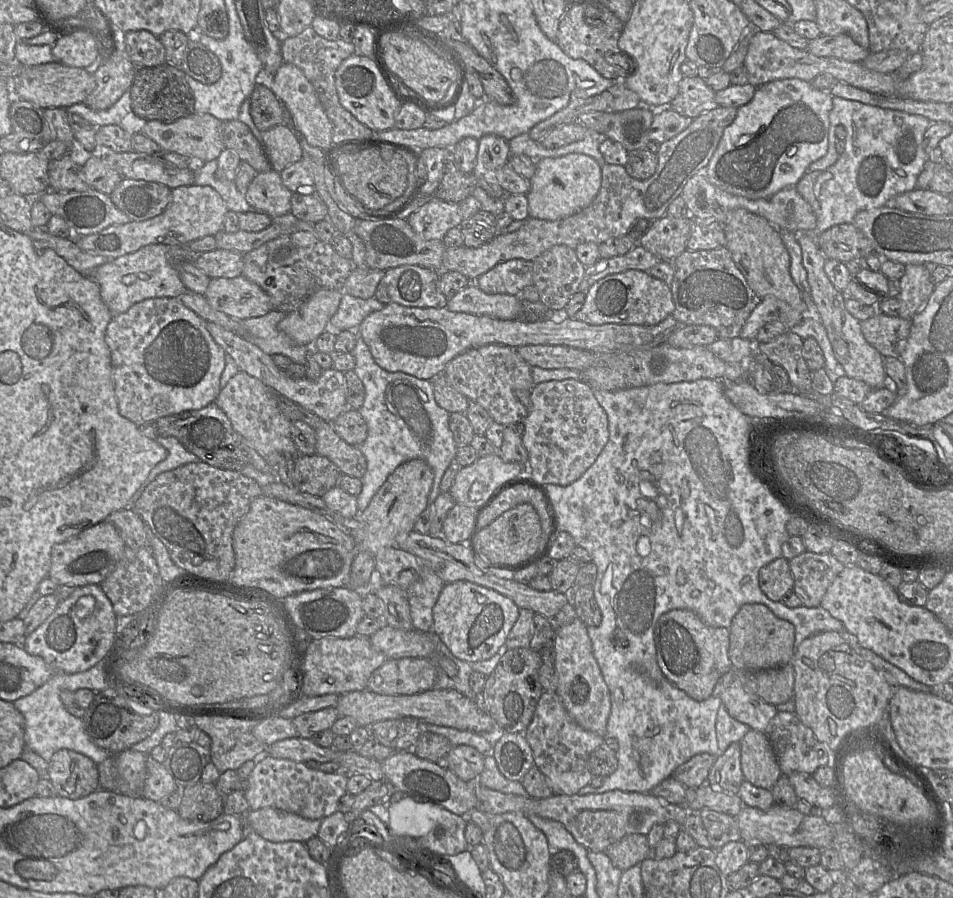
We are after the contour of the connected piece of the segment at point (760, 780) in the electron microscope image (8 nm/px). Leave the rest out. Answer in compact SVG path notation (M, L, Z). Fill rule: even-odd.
M751 728L739 743L744 779L756 787L771 789L782 772L766 734Z

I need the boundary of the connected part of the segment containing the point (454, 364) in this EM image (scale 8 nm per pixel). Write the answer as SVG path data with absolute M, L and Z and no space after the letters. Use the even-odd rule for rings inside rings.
M486 345L480 348L467 350L452 359L445 367L444 374L451 385L461 394L466 396L469 401L481 405L493 418L494 422L505 427L515 423L524 423L527 417L527 409L517 399L515 391L518 389L532 390L535 386L531 375L531 366L523 360L516 352L516 348L504 345Z

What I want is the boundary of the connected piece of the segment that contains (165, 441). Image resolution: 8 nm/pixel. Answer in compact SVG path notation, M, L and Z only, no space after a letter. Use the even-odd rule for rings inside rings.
M157 436L155 439L161 446L167 450L167 457L159 462L149 473L147 479L142 486L135 492L131 498L131 504L128 507L134 509L134 503L141 496L147 485L152 482L159 474L165 471L173 470L179 466L197 463L201 460L191 452L189 452L176 438Z

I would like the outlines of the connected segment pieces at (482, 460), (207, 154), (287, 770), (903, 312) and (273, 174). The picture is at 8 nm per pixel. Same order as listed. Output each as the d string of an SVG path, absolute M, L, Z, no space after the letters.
M497 453L479 457L473 464L461 467L449 490L455 503L477 511L505 483L527 474L527 465L506 462Z
M193 113L172 123L146 121L141 133L155 141L165 152L175 152L191 158L196 163L204 163L217 159L225 149L222 140L222 126L223 121L211 114Z
M268 753L257 755L252 761L256 765L245 791L250 810L272 807L303 818L322 820L338 811L338 802L347 793L349 774L325 773L307 767L303 762L274 758Z
M923 264L905 265L905 273L900 279L899 317L911 321L923 308L935 285L930 280L930 272Z
M270 169L267 172L257 173L245 193L247 202L255 212L263 212L271 218L290 213L292 192L283 184L280 173Z

